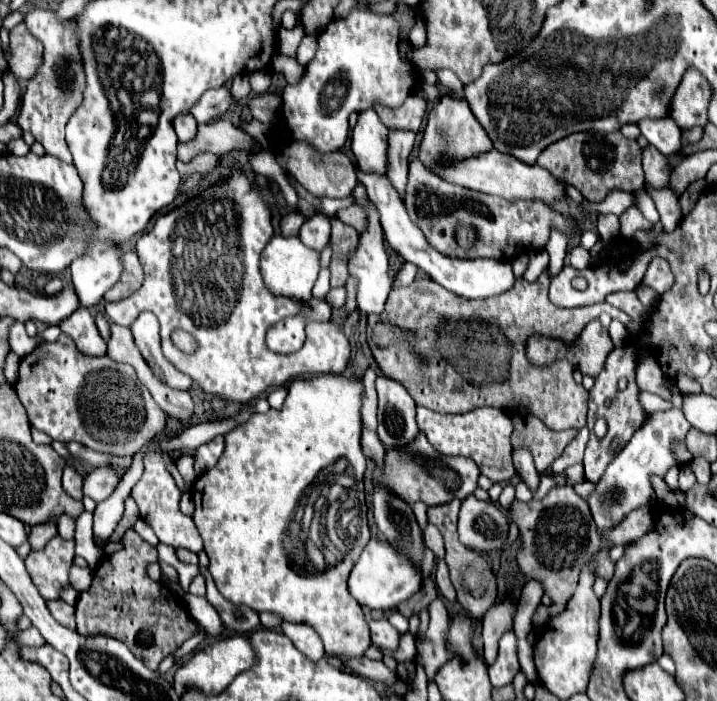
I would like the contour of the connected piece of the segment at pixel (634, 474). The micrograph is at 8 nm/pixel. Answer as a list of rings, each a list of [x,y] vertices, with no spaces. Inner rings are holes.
[[[672,407],[668,411],[654,411],[646,417],[644,423],[646,425],[642,425],[634,433],[634,437],[628,441],[628,445],[608,465],[600,483],[596,483],[596,491],[588,497],[588,505],[592,511],[594,523],[598,525],[600,531],[616,527],[636,507],[654,505],[656,495],[654,495],[654,489],[650,485],[650,477],[652,475],[664,477],[670,467],[680,465],[678,459],[674,457],[672,441],[684,443],[684,439],[686,439],[690,423],[686,421],[684,413],[676,407]]]

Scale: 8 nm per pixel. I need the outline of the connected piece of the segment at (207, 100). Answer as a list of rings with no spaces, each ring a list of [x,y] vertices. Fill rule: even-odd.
[[[222,85],[222,87],[216,87],[216,89],[210,89],[206,91],[198,105],[194,105],[194,109],[190,109],[190,113],[194,115],[194,119],[198,123],[210,123],[212,119],[224,115],[230,105],[234,103],[232,99],[232,93],[230,93],[230,87],[228,85]]]

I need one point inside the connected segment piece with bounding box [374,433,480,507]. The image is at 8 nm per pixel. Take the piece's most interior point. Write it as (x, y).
(419, 473)

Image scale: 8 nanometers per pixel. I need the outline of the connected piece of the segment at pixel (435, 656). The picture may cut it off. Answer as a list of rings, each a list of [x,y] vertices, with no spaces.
[[[436,597],[428,605],[428,613],[430,613],[430,627],[424,635],[424,641],[418,643],[418,651],[422,655],[426,673],[432,679],[438,667],[450,659],[450,653],[446,653],[446,621],[448,621],[446,603],[440,597]]]

